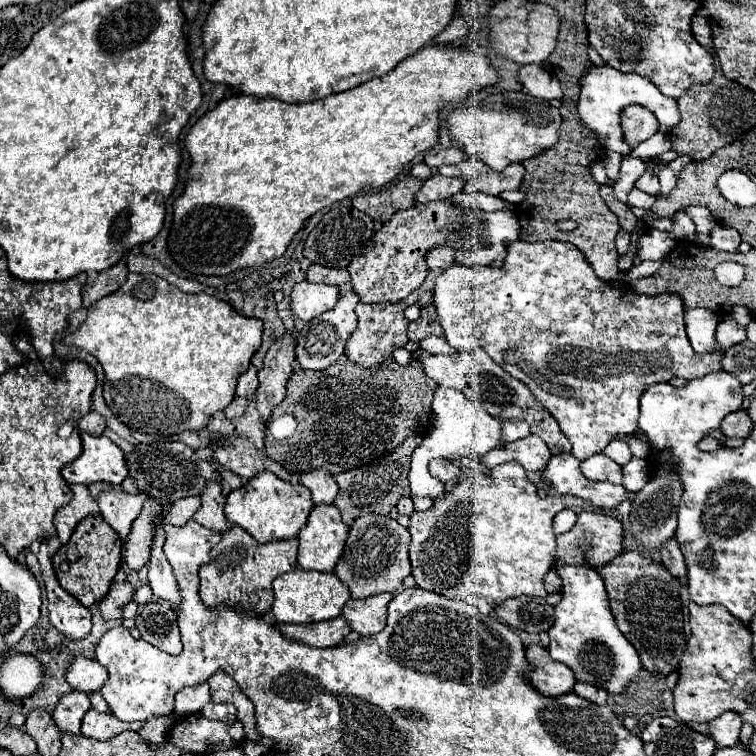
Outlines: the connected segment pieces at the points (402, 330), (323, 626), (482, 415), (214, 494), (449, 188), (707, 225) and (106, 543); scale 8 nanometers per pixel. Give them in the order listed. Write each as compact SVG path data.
M358 303L356 305L356 315L358 315L358 327L350 335L346 343L346 355L350 361L356 361L364 367L378 367L384 363L388 357L392 357L394 347L404 347L408 343L406 331L410 321L404 317L406 303L380 303L380 305L366 305Z
M342 617L330 619L330 621L320 621L320 623L310 623L310 625L276 625L282 637L288 637L290 641L314 645L314 647L332 647L340 645L346 633L350 633L348 623Z
M438 387L434 393L434 421L430 425L428 435L424 437L422 445L412 455L412 467L408 473L410 481L410 497L428 497L432 501L442 499L446 495L446 487L442 481L428 475L428 461L434 457L484 457L488 451L496 449L502 443L502 425L498 419L488 415L478 403L466 399L462 393L446 387Z
M206 481L206 489L202 491L202 507L196 511L194 519L212 531L226 531L230 523L224 515L224 501L220 481Z
M436 171L432 173L430 179L424 181L422 189L416 195L418 203L428 203L428 201L438 201L438 199L450 199L452 195L462 191L464 181L458 177L444 177L438 175Z
M684 207L680 211L686 211L690 215L690 219L696 223L698 233L700 233L698 239L696 239L696 243L702 245L702 247L708 247L710 245L710 231L716 225L716 221L710 215L710 211L706 207Z
M100 515L86 517L74 529L70 541L66 545L62 545L56 551L56 555L52 557L52 565L54 565L60 585L70 595L74 595L84 607L90 607L90 605L102 601L120 569L122 545L124 543L118 537L118 533Z

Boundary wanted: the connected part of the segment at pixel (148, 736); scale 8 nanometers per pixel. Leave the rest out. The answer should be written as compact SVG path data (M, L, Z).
M154 715L144 721L138 735L150 745L160 745L162 741L166 741L166 735L172 723L174 723L172 715Z

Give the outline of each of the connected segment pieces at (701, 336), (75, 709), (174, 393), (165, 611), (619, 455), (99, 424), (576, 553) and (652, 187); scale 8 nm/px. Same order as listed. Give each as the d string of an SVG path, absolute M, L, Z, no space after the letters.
M704 307L696 309L686 309L684 313L684 323L686 323L686 333L690 339L690 345L696 353L724 353L724 347L718 347L718 341L714 339L716 327L718 327L718 317Z
M72 691L60 699L52 717L62 733L78 735L82 717L86 715L88 709L90 709L90 699L80 691Z
M130 273L126 283L112 295L108 297L102 297L98 299L92 307L90 307L90 313L88 313L88 319L82 323L82 327L78 331L74 331L72 335L68 335L64 339L66 345L74 345L78 349L84 349L86 353L94 355L98 359L98 363L102 365L104 369L104 399L110 407L110 411L124 423L130 423L128 427L136 427L134 421L140 419L142 423L142 417L138 417L138 405L136 403L146 403L146 407L150 411L156 411L156 413L162 413L162 409L168 409L170 415L178 413L178 419L182 419L182 431L186 429L206 429L206 425L210 423L210 417L216 413L216 411L222 411L226 405L230 405L230 401L234 399L234 389L236 389L236 379L248 369L250 365L250 359L252 355L256 353L256 349L260 347L260 337L262 337L262 321L258 319L248 319L244 315L240 315L230 303L226 301L220 301L216 297L210 297L206 293L202 295L186 295L182 293L180 289L176 289L174 285L166 283L164 279L156 277L156 275L138 275L138 273Z
M152 599L140 609L134 621L142 639L150 645L170 655L178 655L182 651L178 615L166 601Z
M614 439L614 441L604 449L604 453L606 453L612 461L616 461L618 465L626 465L626 463L632 459L632 451L630 451L630 447L628 447L628 443L626 443L624 439Z
M90 411L86 417L82 417L80 419L80 423L78 423L78 431L80 433L90 433L90 435L102 435L104 433L104 429L106 429L106 421L102 419L102 415L100 413L96 413L96 411Z
M598 511L578 513L576 525L556 537L556 557L554 569L562 565L582 565L582 567L602 567L622 553L622 523L618 517Z
M646 171L638 181L636 181L636 187L640 189L640 191L644 191L644 193L650 193L650 195L654 195L654 197L658 197L658 189L660 189L660 183L658 183L658 177L656 177L656 173L652 173L652 171Z

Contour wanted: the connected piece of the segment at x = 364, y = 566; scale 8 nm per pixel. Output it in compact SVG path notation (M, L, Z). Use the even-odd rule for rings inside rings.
M368 513L358 517L354 527L350 529L344 555L336 565L334 573L348 587L350 595L356 599L380 595L380 593L398 593L402 591L404 577L410 575L410 559L408 559L410 533L396 519L388 515Z

